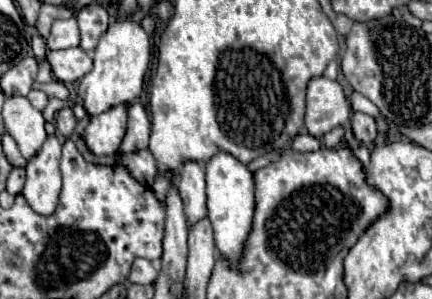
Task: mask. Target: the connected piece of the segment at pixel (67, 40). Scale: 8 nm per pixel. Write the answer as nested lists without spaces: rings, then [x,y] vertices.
[[[75,17],[59,19],[51,27],[51,35],[47,37],[49,49],[69,49],[79,45],[79,27]]]

